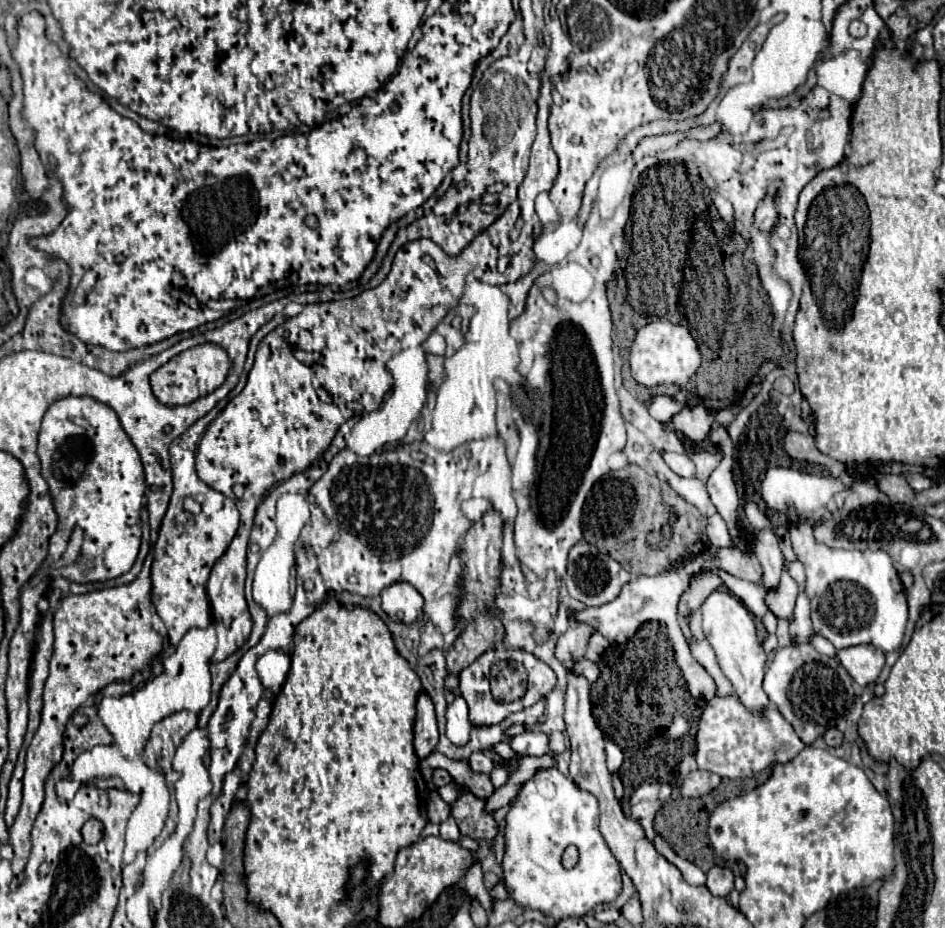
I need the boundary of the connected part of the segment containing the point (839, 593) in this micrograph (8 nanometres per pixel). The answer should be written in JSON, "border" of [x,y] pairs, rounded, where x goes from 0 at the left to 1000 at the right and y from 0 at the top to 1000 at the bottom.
{"border":[[[854,564],[837,566],[835,574],[839,594],[854,617],[852,637],[858,645],[860,680],[877,689],[886,699],[911,693],[924,693],[937,704],[951,699],[960,673],[960,643],[943,598],[920,592],[879,592],[860,579],[860,570]]]}

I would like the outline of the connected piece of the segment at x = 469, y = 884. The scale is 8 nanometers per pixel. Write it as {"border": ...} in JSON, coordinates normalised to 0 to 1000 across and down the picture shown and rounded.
{"border":[[[501,930],[501,932],[494,936],[494,943],[492,943],[490,952],[492,952],[492,958],[494,958],[496,967],[501,969],[501,964],[503,964],[503,969],[505,969],[513,980],[520,982],[520,964],[517,964],[515,958],[511,956],[511,939],[509,939],[509,932],[507,932],[507,930]]]}

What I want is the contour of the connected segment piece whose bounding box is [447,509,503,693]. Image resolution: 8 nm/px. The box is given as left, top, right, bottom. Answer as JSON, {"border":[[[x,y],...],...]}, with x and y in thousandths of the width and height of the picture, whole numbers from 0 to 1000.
{"border":[[[520,548],[515,551],[515,555],[511,555],[511,559],[505,566],[501,566],[490,585],[488,585],[488,594],[490,594],[490,624],[488,624],[488,635],[490,635],[490,645],[488,652],[484,656],[486,665],[494,665],[496,671],[492,676],[492,680],[481,689],[479,699],[473,704],[473,719],[477,723],[477,727],[473,730],[473,740],[479,742],[484,747],[484,727],[490,719],[498,717],[509,704],[513,704],[517,697],[524,695],[524,691],[528,691],[532,686],[532,676],[526,669],[526,665],[520,661],[520,645],[524,643],[524,635],[526,635],[526,620],[528,620],[528,607],[530,607],[530,574],[532,574],[532,557],[528,555],[528,551]]]}

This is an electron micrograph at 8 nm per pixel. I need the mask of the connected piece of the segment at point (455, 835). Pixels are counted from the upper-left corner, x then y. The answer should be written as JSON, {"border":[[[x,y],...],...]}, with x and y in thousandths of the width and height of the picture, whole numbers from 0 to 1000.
{"border":[[[477,878],[467,887],[467,902],[473,904],[473,906],[484,906],[488,902],[486,893],[484,893],[484,887],[481,887],[481,883]]]}

